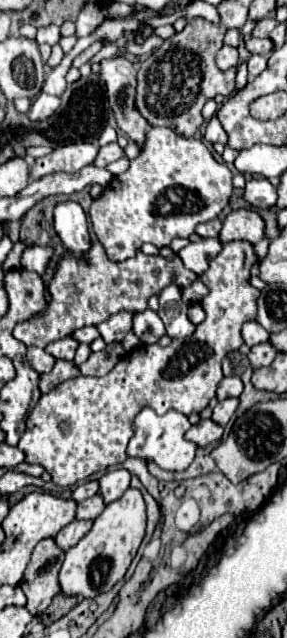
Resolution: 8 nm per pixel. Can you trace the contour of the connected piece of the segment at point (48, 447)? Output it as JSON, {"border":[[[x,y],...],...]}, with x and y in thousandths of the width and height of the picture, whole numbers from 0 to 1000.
{"border":[[[808,376],[808,379],[787,379],[787,382],[774,386],[767,398],[753,398],[753,401],[739,401],[739,404],[725,408],[725,414],[732,414],[725,423],[718,423],[711,429],[697,429],[697,439],[704,439],[704,442],[718,445],[718,451],[725,451],[725,464],[697,473],[704,483],[711,483],[711,489],[718,489],[718,502],[711,502],[704,508],[683,511],[683,520],[676,520],[662,530],[648,530],[648,536],[634,536],[634,533],[599,533],[578,545],[564,545],[564,542],[551,542],[551,539],[530,539],[530,542],[488,542],[481,549],[439,555],[439,558],[432,558],[432,561],[425,561],[425,564],[418,564],[418,567],[411,567],[369,589],[355,589],[355,592],[265,589],[265,592],[244,592],[244,596],[202,602],[202,608],[174,611],[167,618],[146,618],[139,627],[125,630],[125,636],[111,639],[98,658],[91,658],[84,683],[70,683],[70,693],[63,693],[63,702],[84,705],[84,712],[91,712],[91,724],[153,730],[153,737],[167,737],[167,743],[181,746],[181,755],[188,755],[188,759],[202,759],[202,762],[251,762],[251,759],[265,759],[272,752],[293,752],[293,749],[307,749],[307,746],[321,746],[321,743],[348,743],[348,740],[362,740],[376,730],[425,727],[425,724],[439,721],[439,696],[446,696],[453,683],[467,680],[467,655],[474,655],[474,649],[481,649],[502,636],[523,636],[523,639],[544,643],[551,649],[578,649],[592,639],[613,643],[613,646],[634,646],[634,649],[648,649],[648,652],[669,649],[669,646],[690,646],[690,649],[697,649],[697,646],[725,636],[725,630],[753,621],[753,608],[760,608],[760,602],[767,602],[774,592],[780,592],[780,586],[774,586],[774,564],[780,564],[780,558],[787,558],[794,552],[829,549],[829,545],[850,539],[843,524],[836,524],[843,508],[864,505],[864,502],[892,502],[892,470],[899,470],[906,458],[871,445],[871,420],[878,420],[892,411],[899,411],[899,401],[892,401],[885,382],[871,382],[864,376]]]}

